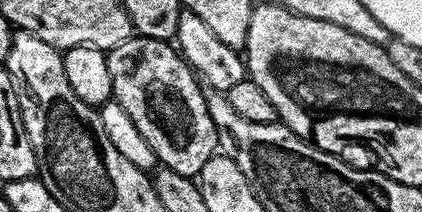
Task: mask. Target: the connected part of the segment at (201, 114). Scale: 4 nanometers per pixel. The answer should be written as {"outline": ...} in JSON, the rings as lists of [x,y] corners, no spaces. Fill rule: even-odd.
{"outline":[[[134,34],[127,42],[108,49],[107,66],[111,70],[112,99],[123,106],[123,110],[127,110],[131,122],[135,122],[135,130],[147,138],[147,146],[151,146],[158,161],[184,176],[200,177],[203,166],[207,166],[209,159],[218,151],[217,131],[215,122],[211,122],[202,85],[176,47],[167,40]]]}

